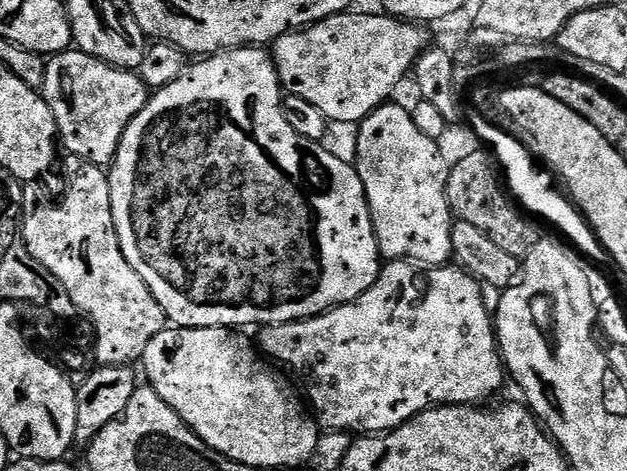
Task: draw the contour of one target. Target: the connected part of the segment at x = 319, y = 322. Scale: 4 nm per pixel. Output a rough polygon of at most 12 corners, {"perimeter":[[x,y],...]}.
{"perimeter":[[389,261],[266,325],[322,430],[388,433],[507,373],[482,282]]}

